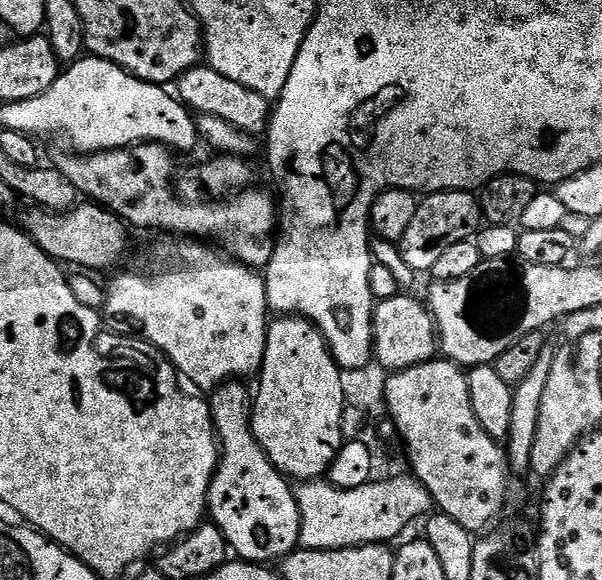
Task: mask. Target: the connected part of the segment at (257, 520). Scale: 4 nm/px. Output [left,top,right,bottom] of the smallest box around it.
[208,379,300,564]

